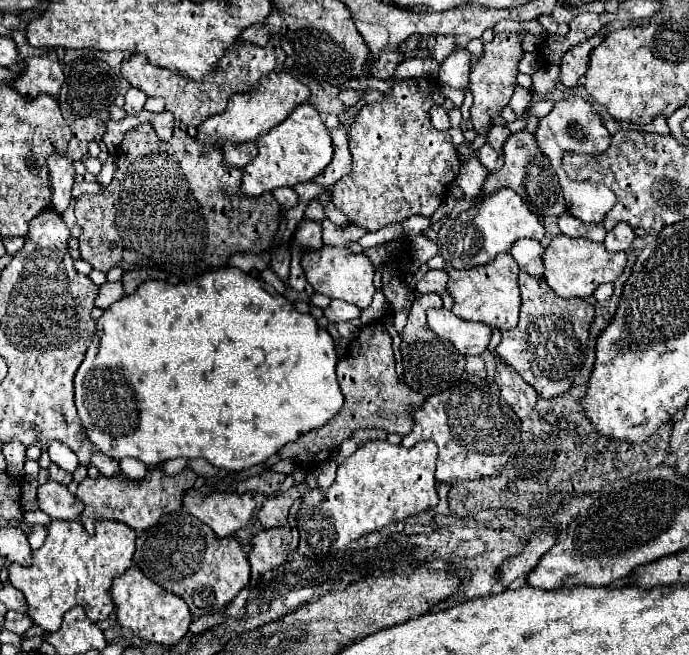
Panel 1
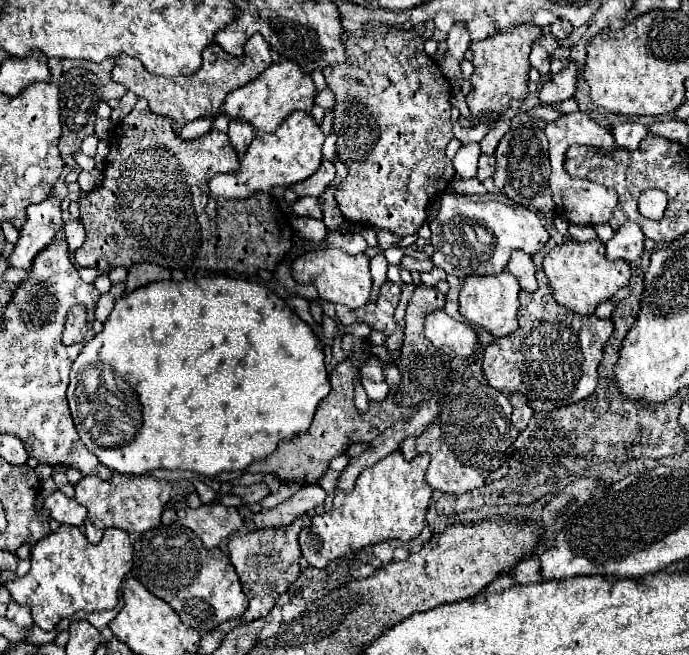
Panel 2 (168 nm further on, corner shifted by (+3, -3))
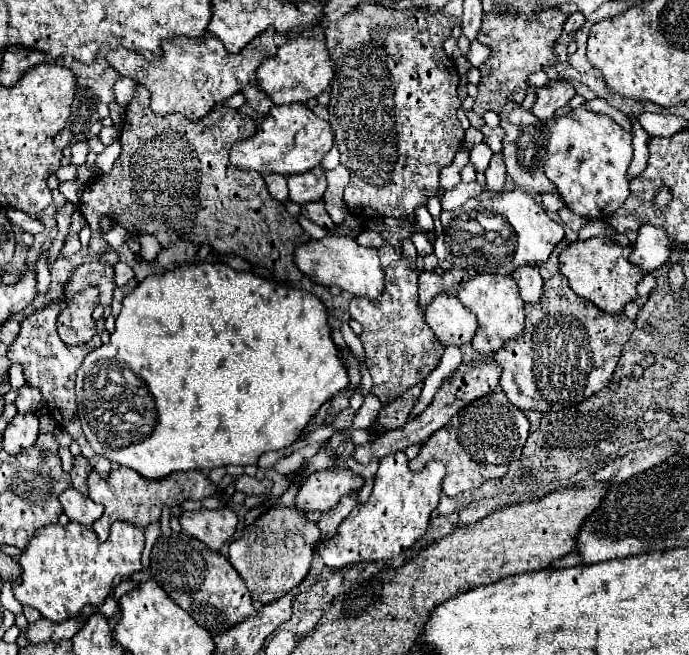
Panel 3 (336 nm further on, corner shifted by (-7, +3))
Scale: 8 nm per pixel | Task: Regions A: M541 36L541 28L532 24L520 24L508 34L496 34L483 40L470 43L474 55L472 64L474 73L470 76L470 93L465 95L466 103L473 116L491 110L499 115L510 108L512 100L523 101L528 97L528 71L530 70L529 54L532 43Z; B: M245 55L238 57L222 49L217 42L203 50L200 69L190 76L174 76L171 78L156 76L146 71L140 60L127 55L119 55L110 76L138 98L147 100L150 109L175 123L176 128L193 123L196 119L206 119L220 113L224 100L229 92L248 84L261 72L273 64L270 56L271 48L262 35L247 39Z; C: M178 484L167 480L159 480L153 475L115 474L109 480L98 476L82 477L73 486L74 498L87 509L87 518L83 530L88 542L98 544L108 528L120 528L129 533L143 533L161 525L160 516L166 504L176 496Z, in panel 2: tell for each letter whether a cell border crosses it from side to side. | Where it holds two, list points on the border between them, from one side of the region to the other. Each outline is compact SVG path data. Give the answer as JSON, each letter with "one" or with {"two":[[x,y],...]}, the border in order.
{"A":"one","B":"one","C":"one"}

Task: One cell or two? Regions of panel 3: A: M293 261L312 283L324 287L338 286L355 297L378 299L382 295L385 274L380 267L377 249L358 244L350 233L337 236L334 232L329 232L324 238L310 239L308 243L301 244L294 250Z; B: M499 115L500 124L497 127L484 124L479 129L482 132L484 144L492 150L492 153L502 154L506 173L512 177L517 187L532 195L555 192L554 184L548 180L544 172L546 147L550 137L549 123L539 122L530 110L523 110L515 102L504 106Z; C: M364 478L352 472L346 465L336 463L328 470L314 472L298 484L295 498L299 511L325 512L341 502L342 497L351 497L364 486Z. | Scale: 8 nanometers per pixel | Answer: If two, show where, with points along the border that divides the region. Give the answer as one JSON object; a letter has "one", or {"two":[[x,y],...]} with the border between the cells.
{"A":"one","B":{"two":[[499,124],[504,132],[501,140],[501,152]]},"C":"one"}

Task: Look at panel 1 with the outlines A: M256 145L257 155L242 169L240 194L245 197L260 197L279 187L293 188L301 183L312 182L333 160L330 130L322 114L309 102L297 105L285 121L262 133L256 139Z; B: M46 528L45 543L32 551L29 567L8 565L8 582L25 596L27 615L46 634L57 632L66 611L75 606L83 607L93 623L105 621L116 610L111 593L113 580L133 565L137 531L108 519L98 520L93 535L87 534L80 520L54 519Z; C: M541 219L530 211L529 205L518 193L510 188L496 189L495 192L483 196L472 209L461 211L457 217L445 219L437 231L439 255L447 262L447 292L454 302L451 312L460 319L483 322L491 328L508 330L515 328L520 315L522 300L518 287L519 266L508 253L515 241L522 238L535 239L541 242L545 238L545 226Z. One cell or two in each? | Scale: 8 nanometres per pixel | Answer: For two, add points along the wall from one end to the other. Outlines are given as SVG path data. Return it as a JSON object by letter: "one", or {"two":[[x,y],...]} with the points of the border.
{"A":"one","B":"one","C":{"two":[[507,252],[499,253],[486,264],[470,268],[457,269],[450,263],[448,264]]}}

